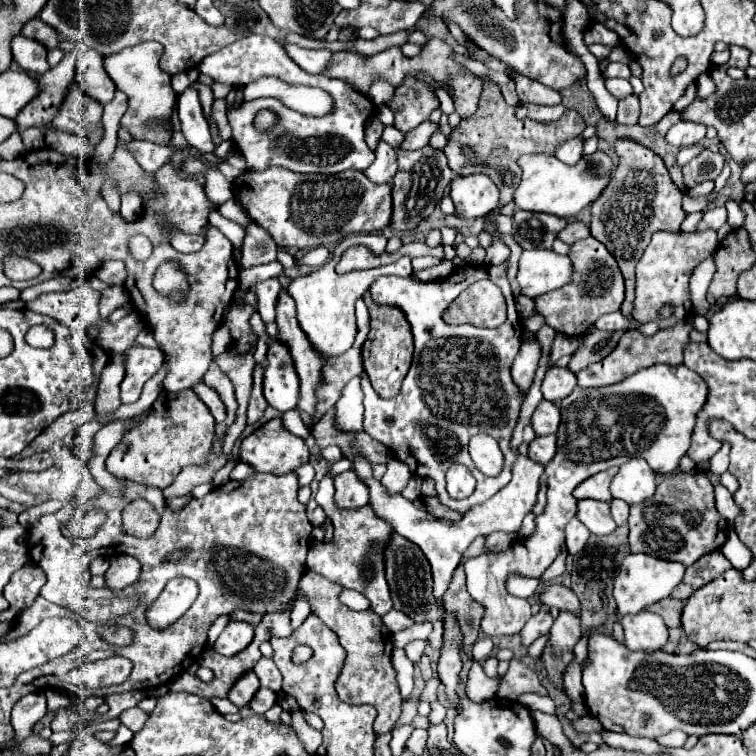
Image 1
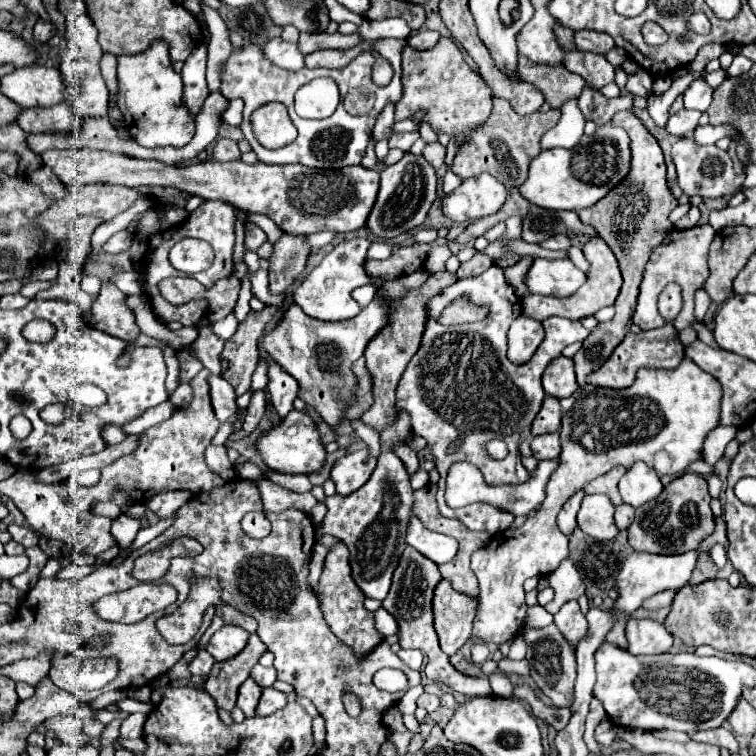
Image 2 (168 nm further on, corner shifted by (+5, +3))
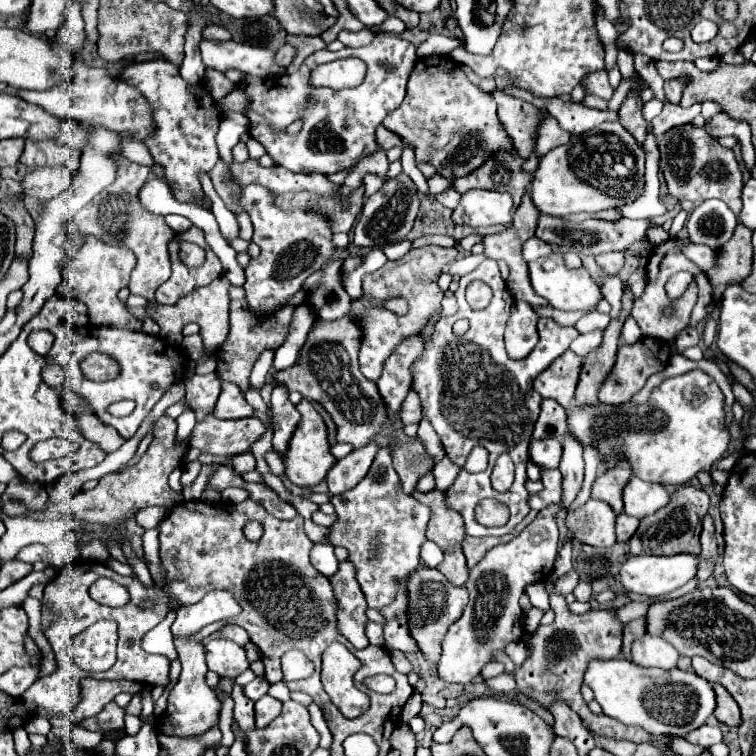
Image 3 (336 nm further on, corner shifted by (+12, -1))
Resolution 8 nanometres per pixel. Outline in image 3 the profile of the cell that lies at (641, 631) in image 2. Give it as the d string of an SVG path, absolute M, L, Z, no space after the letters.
M644 634L640 640L632 642L630 660L638 666L654 666L654 668L674 668L678 662L676 648L666 642L662 636Z

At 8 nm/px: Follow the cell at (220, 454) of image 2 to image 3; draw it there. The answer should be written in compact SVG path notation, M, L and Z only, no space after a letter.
M218 464L202 466L202 470L200 470L198 478L196 478L190 486L186 486L186 488L184 488L184 492L182 492L182 494L184 494L184 500L196 500L196 498L200 498L200 496L202 496L204 486L206 486L206 482L208 482L210 474L216 470L216 466L218 466Z

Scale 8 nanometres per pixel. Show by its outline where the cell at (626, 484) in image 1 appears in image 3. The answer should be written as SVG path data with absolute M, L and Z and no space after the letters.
M632 476L622 492L624 512L628 516L636 516L636 518L648 516L650 512L656 512L664 504L668 504L668 496L670 494L664 486L640 480L638 476Z

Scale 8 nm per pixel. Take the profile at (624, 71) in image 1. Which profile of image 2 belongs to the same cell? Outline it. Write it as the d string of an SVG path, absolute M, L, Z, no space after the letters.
M587 85L582 90L581 96L579 96L579 108L581 108L583 116L589 118L589 120L593 120L597 126L601 126L607 120L611 120L615 112L629 109L632 105L632 95L609 99L598 90L593 90L593 88Z

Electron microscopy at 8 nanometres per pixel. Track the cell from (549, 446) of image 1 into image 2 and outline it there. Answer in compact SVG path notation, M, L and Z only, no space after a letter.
M559 432L553 434L543 434L543 436L535 436L531 440L531 450L533 456L537 460L547 460L547 458L557 458L561 452L561 440L559 440Z

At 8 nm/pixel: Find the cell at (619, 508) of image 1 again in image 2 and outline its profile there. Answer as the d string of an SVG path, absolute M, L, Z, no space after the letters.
M621 504L615 508L615 524L619 530L627 530L635 518L635 508L629 508L627 504Z

